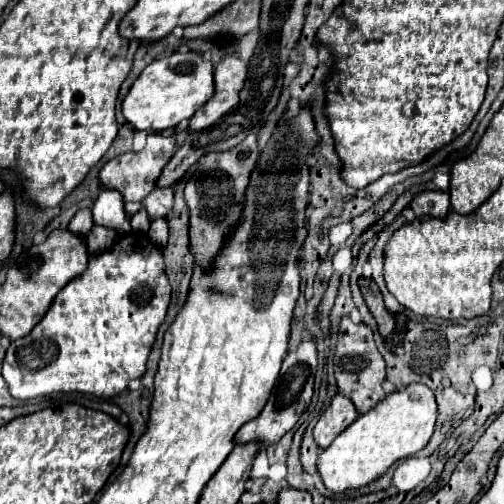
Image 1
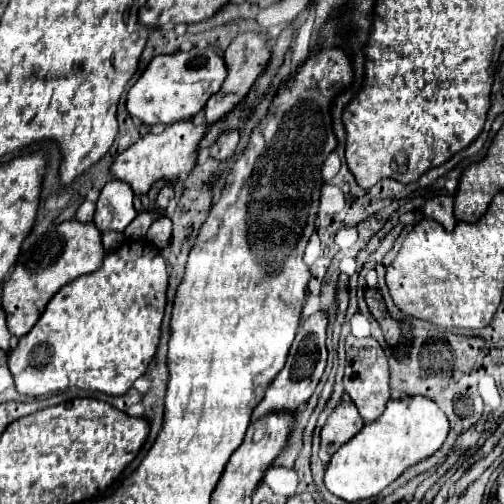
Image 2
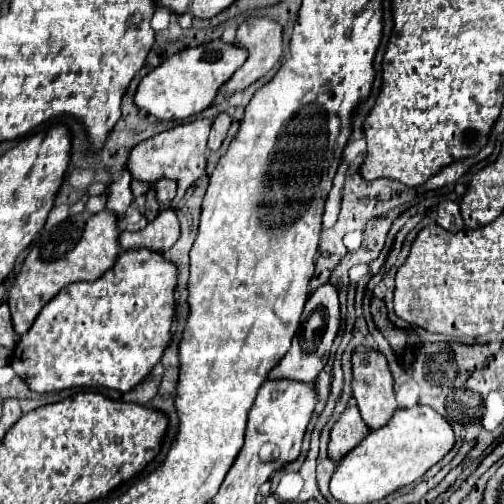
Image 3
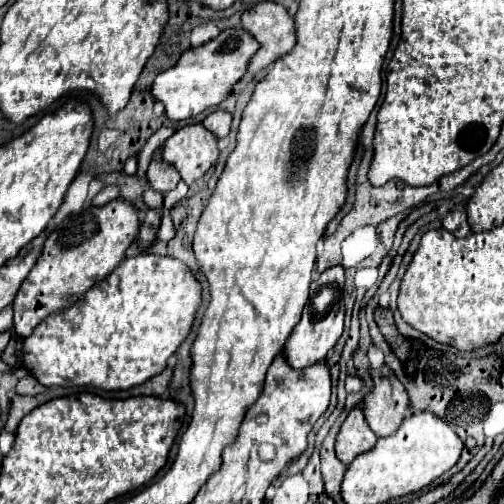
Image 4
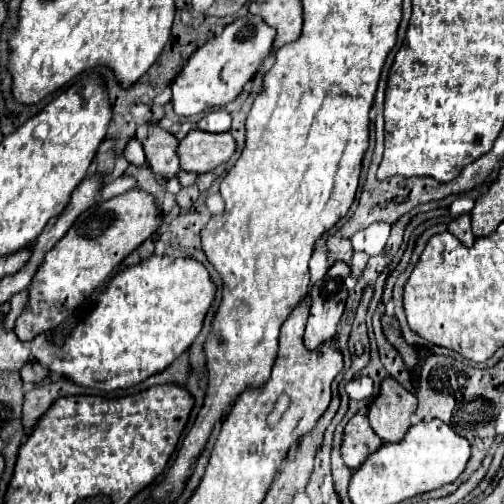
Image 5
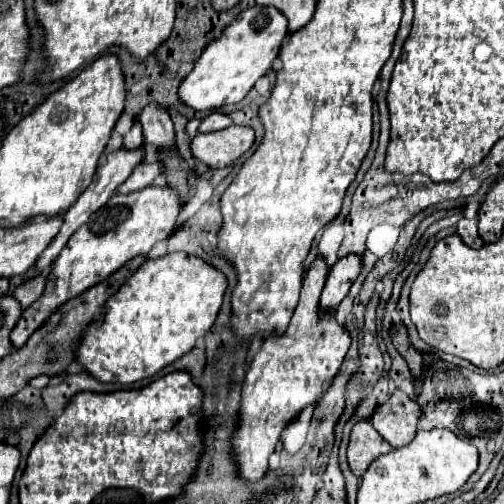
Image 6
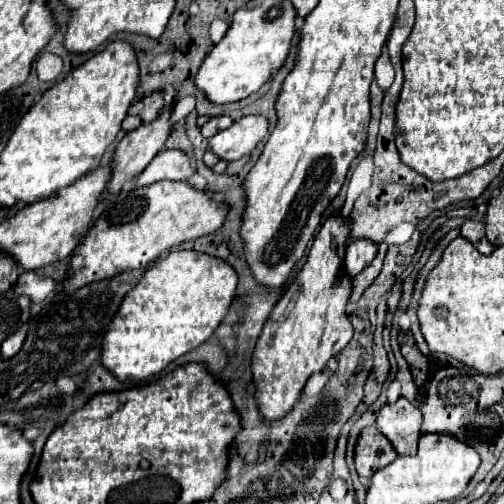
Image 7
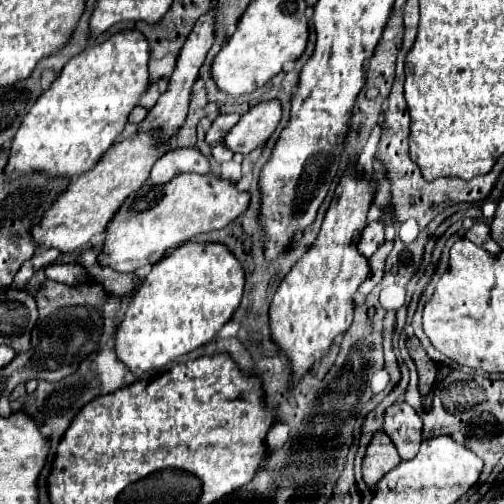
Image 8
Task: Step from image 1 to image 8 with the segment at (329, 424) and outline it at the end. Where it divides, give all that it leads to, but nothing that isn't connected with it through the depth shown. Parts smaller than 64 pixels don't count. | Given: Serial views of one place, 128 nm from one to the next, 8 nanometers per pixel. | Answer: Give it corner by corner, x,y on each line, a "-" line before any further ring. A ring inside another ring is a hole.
378,432
366,452
364,464
362,464
362,474
364,474
364,482
374,488
376,480
380,480
380,476
388,474
392,468
396,468
396,464
400,464
402,458
396,452
396,446
392,444
390,436
386,432

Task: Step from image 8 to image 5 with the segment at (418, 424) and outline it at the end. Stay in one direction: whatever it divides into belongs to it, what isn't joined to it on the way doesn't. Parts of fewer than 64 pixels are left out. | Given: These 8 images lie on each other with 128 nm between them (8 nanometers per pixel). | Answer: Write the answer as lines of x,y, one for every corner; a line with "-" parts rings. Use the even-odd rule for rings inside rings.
394,378
382,382
380,394
370,404
370,426
384,442
400,442
408,428
410,416
416,412
416,398
404,390

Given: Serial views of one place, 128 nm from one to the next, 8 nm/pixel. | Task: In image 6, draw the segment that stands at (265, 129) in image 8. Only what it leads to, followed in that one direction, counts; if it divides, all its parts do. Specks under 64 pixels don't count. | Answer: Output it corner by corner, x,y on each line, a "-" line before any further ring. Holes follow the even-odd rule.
232,124
230,128
218,132
196,134
192,138
192,154
212,170
226,168
252,148
254,138
256,134
250,126

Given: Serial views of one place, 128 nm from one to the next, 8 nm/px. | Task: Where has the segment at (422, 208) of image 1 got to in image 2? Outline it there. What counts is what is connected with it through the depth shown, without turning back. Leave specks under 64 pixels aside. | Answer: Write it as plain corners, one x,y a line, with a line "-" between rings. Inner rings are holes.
434,196
426,202
424,206
424,216
440,222
448,232
456,226
456,216
454,216
454,198
452,196

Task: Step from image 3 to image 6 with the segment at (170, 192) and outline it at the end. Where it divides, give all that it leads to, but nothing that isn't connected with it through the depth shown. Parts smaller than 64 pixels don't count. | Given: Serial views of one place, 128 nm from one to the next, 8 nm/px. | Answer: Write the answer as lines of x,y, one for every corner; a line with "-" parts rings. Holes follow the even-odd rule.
150,102
138,114
138,122
144,130
144,144
154,144
158,148
170,148
174,144
174,126
166,108

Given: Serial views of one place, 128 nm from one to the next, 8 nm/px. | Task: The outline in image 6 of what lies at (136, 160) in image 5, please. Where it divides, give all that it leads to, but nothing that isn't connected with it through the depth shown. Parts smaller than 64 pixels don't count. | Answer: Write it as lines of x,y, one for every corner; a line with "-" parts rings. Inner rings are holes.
134,120
134,124
132,124
132,128
128,130
128,134
124,136
124,148
138,148
140,144
142,144
144,140
142,140
142,128
140,128
140,122
138,120

